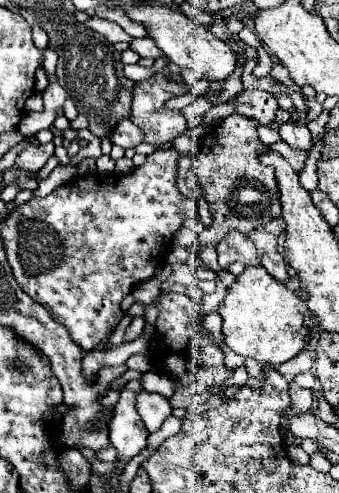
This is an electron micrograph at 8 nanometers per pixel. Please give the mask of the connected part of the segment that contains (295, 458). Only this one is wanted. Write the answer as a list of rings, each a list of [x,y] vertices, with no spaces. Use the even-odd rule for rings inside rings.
[[[291,445],[287,448],[288,458],[296,465],[307,465],[310,462],[310,456],[301,446]]]

